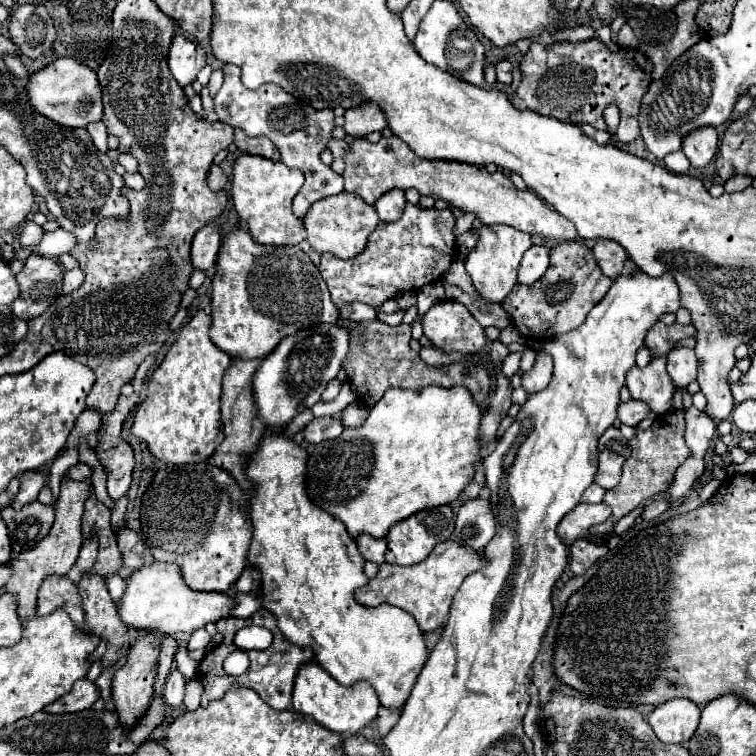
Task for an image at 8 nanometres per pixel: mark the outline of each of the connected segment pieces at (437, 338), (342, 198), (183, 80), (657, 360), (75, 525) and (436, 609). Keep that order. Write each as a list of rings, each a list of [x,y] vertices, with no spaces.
[[[442,300],[422,318],[424,336],[446,352],[480,352],[486,336],[464,304]]]
[[[340,192],[336,196],[318,200],[304,218],[310,248],[320,254],[328,252],[334,258],[342,258],[342,260],[354,258],[354,256],[362,254],[362,250],[366,250],[368,236],[374,232],[378,222],[380,220],[378,220],[376,208],[362,202],[362,198],[358,198],[356,194],[350,194],[350,192]]]
[[[174,36],[168,52],[168,66],[180,86],[192,84],[198,70],[206,66],[206,52],[198,42],[184,36]]]
[[[654,356],[646,368],[634,366],[626,374],[626,386],[630,396],[646,402],[654,414],[666,414],[672,410],[676,386],[670,382],[664,356]]]
[[[64,480],[60,498],[54,504],[56,520],[54,520],[54,526],[50,528],[50,534],[46,538],[42,538],[42,542],[38,542],[38,546],[34,546],[34,550],[26,550],[22,554],[16,554],[16,558],[10,562],[10,568],[14,570],[14,574],[6,582],[4,590],[8,594],[12,594],[14,598],[18,598],[18,616],[22,620],[36,616],[38,590],[40,590],[42,582],[46,580],[46,576],[66,576],[78,558],[78,552],[80,552],[82,542],[84,542],[82,532],[80,532],[80,524],[82,524],[80,520],[82,520],[84,502],[88,496],[86,486],[88,486],[86,482]]]
[[[446,540],[446,542],[438,544],[432,550],[430,558],[426,558],[420,564],[398,566],[398,564],[384,562],[380,566],[376,578],[372,578],[366,586],[358,588],[354,592],[354,598],[358,604],[364,604],[364,606],[380,606],[384,602],[398,606],[398,608],[410,612],[424,632],[430,632],[434,628],[440,628],[446,622],[454,592],[460,588],[464,578],[468,574],[476,572],[482,564],[484,564],[484,560],[480,554],[470,552],[468,548],[464,548],[452,540]]]

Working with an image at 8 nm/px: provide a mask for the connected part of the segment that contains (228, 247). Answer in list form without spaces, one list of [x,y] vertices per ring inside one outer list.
[[[234,230],[234,232],[224,236],[222,248],[218,254],[218,262],[216,262],[216,276],[212,280],[212,326],[210,326],[210,340],[220,350],[228,352],[232,358],[242,358],[242,360],[266,358],[270,352],[276,350],[276,346],[278,346],[278,342],[282,342],[282,338],[296,334],[298,330],[304,330],[308,326],[314,326],[318,322],[334,322],[334,320],[338,320],[338,308],[330,300],[328,286],[326,286],[326,282],[322,282],[322,276],[318,274],[318,266],[308,258],[308,254],[304,254],[300,250],[300,246],[260,246],[250,238],[250,234],[246,230]]]

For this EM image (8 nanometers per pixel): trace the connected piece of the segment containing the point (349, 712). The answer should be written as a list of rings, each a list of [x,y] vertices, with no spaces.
[[[316,662],[304,664],[298,670],[292,702],[294,702],[294,710],[312,716],[318,724],[322,724],[324,728],[336,734],[360,734],[378,716],[378,708],[380,708],[380,700],[368,682],[358,682],[346,688],[338,684],[330,674],[326,674],[326,670]]]

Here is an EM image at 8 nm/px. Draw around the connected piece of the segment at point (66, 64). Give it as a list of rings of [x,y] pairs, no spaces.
[[[58,58],[46,68],[30,74],[26,82],[28,102],[34,112],[50,118],[52,122],[66,128],[84,128],[90,122],[102,118],[102,92],[96,78],[96,72],[86,64],[76,62],[74,58]]]

